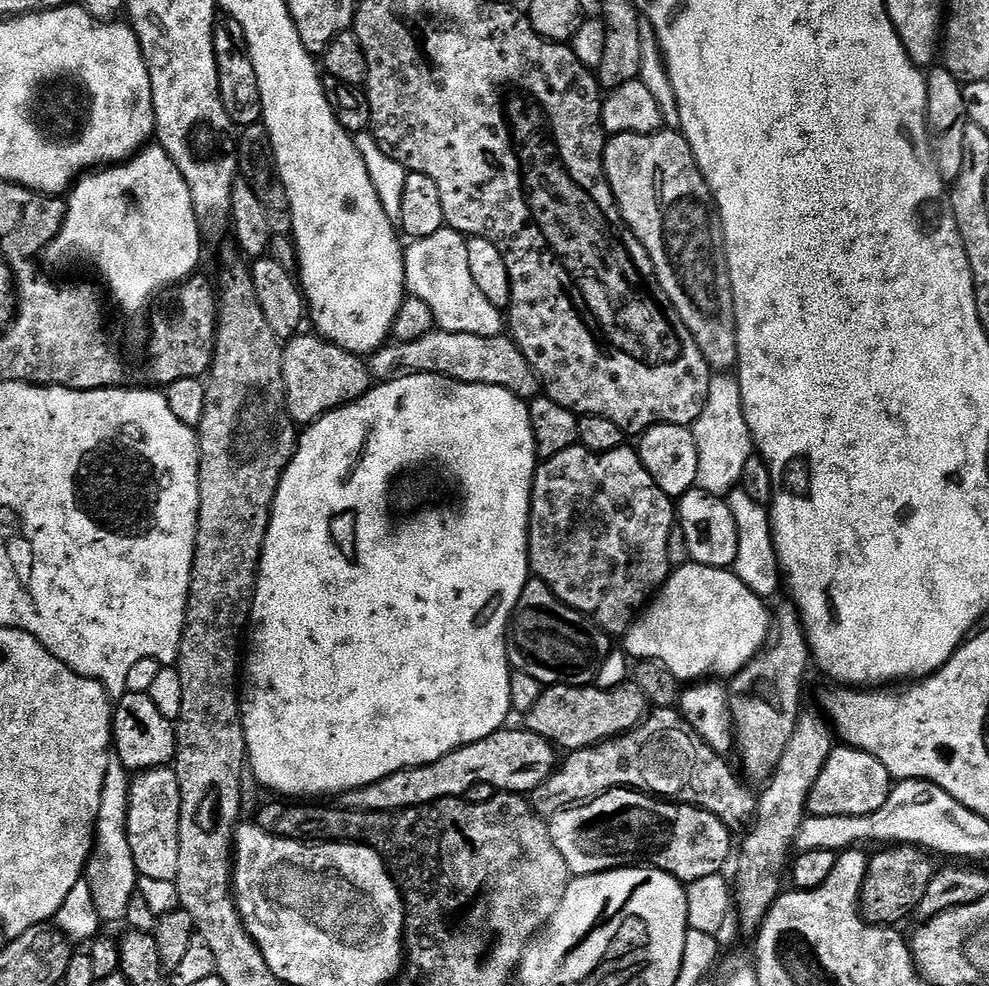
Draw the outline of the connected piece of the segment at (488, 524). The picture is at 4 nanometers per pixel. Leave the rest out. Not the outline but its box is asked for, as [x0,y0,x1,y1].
[239,373,538,798]

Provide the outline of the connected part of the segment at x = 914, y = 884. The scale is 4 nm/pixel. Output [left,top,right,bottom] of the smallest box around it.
[860,844,938,926]

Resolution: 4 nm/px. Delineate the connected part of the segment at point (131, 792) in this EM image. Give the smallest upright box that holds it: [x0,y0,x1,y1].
[126,767,182,881]

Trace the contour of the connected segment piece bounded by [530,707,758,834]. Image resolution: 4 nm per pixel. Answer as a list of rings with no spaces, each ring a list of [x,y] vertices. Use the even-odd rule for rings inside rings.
[[[675,707],[671,708],[656,708],[655,710],[649,711],[645,715],[644,719],[636,725],[635,728],[629,730],[629,732],[621,732],[618,736],[612,736],[608,740],[602,741],[600,744],[595,744],[589,748],[579,748],[576,752],[568,752],[567,755],[559,761],[558,767],[554,772],[550,774],[548,778],[541,785],[538,785],[536,789],[530,794],[530,803],[532,809],[537,812],[539,816],[545,818],[551,818],[556,815],[557,812],[562,808],[571,808],[578,804],[586,804],[593,796],[600,796],[604,792],[609,792],[611,788],[630,788],[637,792],[646,792],[657,798],[667,798],[669,801],[678,803],[678,804],[692,804],[695,808],[701,808],[703,812],[709,812],[714,814],[719,820],[723,822],[728,827],[728,831],[733,834],[744,834],[747,833],[748,829],[751,828],[753,822],[756,820],[756,801],[758,799],[757,793],[754,791],[751,792],[747,788],[749,785],[745,783],[743,779],[738,775],[736,777],[736,772],[727,764],[725,757],[721,753],[716,752],[712,749],[709,744],[702,739],[702,737],[694,731],[690,726],[690,722],[686,722],[686,718],[680,715],[679,711]]]

